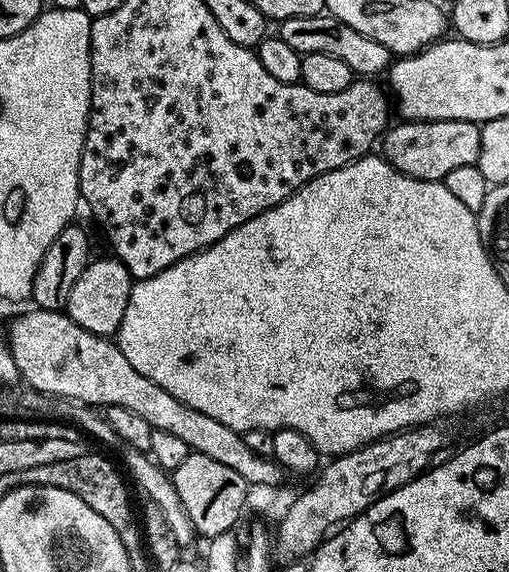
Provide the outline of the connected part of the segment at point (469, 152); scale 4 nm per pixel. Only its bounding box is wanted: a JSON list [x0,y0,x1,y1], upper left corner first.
[379,121,481,182]

